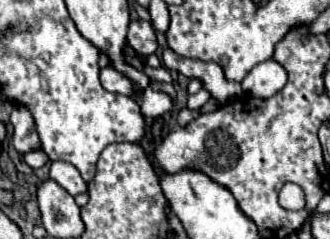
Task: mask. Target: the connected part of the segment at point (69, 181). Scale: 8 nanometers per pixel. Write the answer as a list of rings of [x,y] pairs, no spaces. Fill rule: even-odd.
[[[52,161],[52,167],[50,167],[50,177],[62,187],[66,189],[70,195],[78,195],[78,193],[86,193],[88,185],[86,181],[80,177],[78,169],[70,163],[64,163],[64,161]]]

